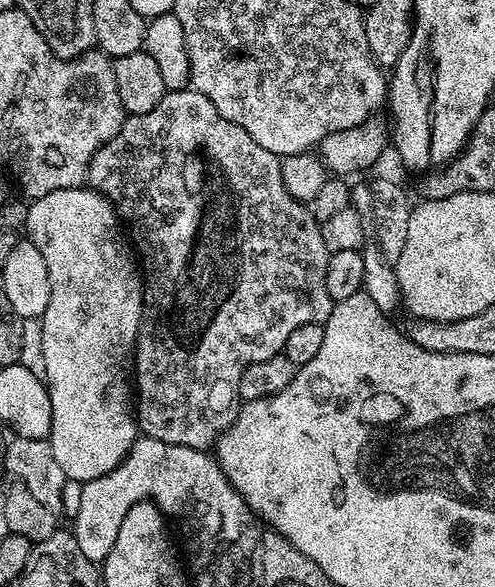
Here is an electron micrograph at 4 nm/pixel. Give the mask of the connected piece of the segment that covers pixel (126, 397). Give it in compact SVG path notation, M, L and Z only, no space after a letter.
M80 185L69 189L57 189L53 193L45 193L45 197L34 200L27 209L26 238L37 244L41 249L41 257L45 257L45 269L49 269L49 305L41 316L43 324L43 356L45 357L45 382L47 391L51 394L51 434L49 436L53 454L64 469L68 480L85 484L97 477L105 477L119 462L131 452L137 442L137 411L133 406L133 387L129 382L129 372L133 367L135 343L139 339L139 328L145 318L145 279L141 274L140 264L133 254L132 248L126 242L125 235L119 232L121 220L115 206L99 191L92 191L90 186Z

